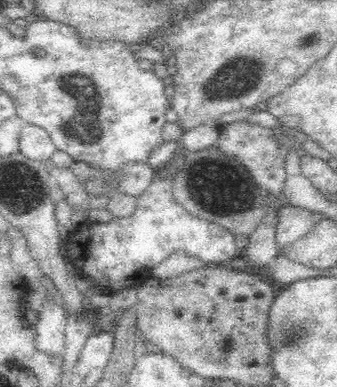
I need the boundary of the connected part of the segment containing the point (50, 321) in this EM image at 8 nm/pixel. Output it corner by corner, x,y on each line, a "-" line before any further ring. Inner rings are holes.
49,296
43,302
43,308
39,312
39,322
35,324
37,338
35,346
39,352
63,356
65,354
65,330
67,330
67,310

